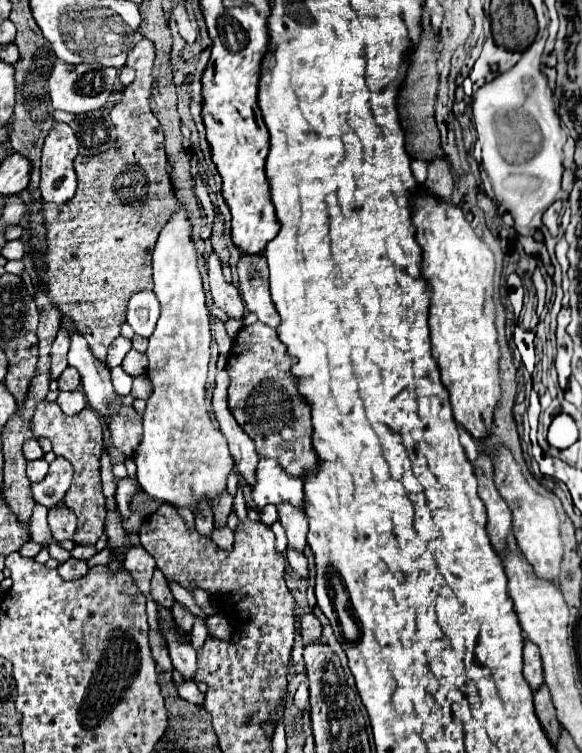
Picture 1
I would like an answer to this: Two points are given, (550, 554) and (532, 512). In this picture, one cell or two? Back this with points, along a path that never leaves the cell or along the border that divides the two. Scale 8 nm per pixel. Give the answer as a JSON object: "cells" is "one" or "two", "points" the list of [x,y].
{"cells":"one","points":[[536,533]]}

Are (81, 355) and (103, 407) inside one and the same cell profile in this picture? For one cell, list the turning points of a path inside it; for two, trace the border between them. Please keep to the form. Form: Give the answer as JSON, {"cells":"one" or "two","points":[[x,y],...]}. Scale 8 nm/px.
{"cells":"one","points":[[92,382]]}

